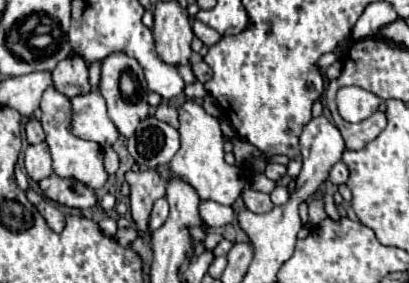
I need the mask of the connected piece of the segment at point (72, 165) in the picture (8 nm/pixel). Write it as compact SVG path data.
M46 88L42 94L42 102L40 102L40 110L42 110L42 128L46 132L46 144L50 148L50 156L52 156L52 170L56 176L60 178L74 178L82 184L86 184L88 188L92 188L94 192L98 192L106 180L108 174L104 170L102 164L102 148L96 142L90 140L80 140L78 136L70 134L68 124L70 124L70 100L60 94L54 88Z

